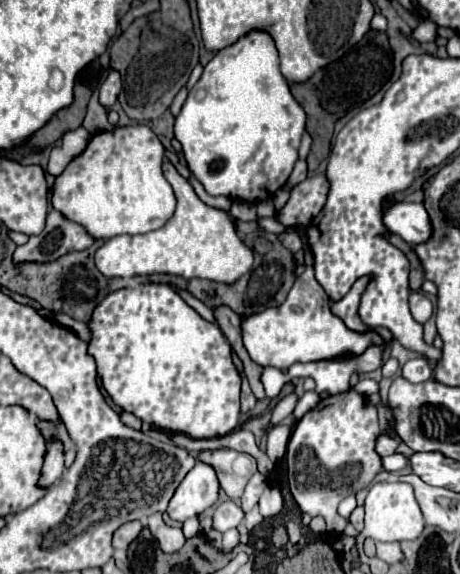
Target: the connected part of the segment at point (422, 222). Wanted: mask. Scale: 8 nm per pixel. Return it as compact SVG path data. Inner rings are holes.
M393 203L381 217L387 231L401 235L407 243L423 243L431 235L429 215L423 203Z

